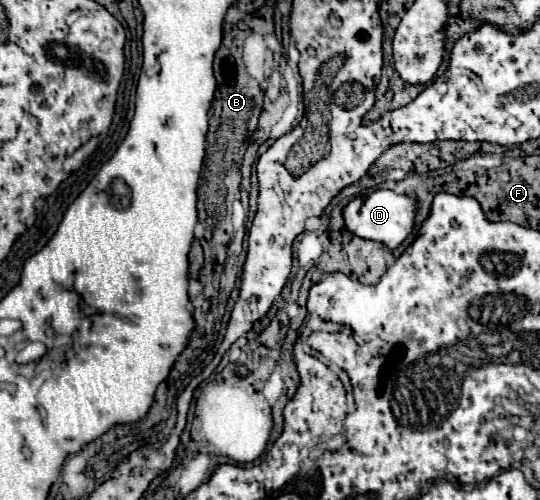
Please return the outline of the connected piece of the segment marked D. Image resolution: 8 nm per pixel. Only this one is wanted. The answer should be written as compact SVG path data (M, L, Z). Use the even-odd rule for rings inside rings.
M388 189L372 191L364 199L356 197L342 209L344 227L350 233L354 233L356 237L362 237L362 239L378 241L378 243L386 245L388 249L396 249L410 235L410 231L414 227L414 213L416 213L414 199L394 193L394 191L388 191Z

